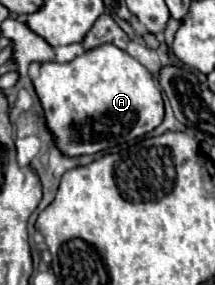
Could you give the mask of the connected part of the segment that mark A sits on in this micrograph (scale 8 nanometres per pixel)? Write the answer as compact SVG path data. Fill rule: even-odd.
M103 44L93 50L83 52L71 62L45 62L41 64L41 74L33 80L35 92L39 96L45 124L53 132L55 144L63 156L75 158L83 154L107 152L123 142L141 138L155 130L163 122L163 98L161 90L155 86L153 74L125 50L119 50L113 44Z

